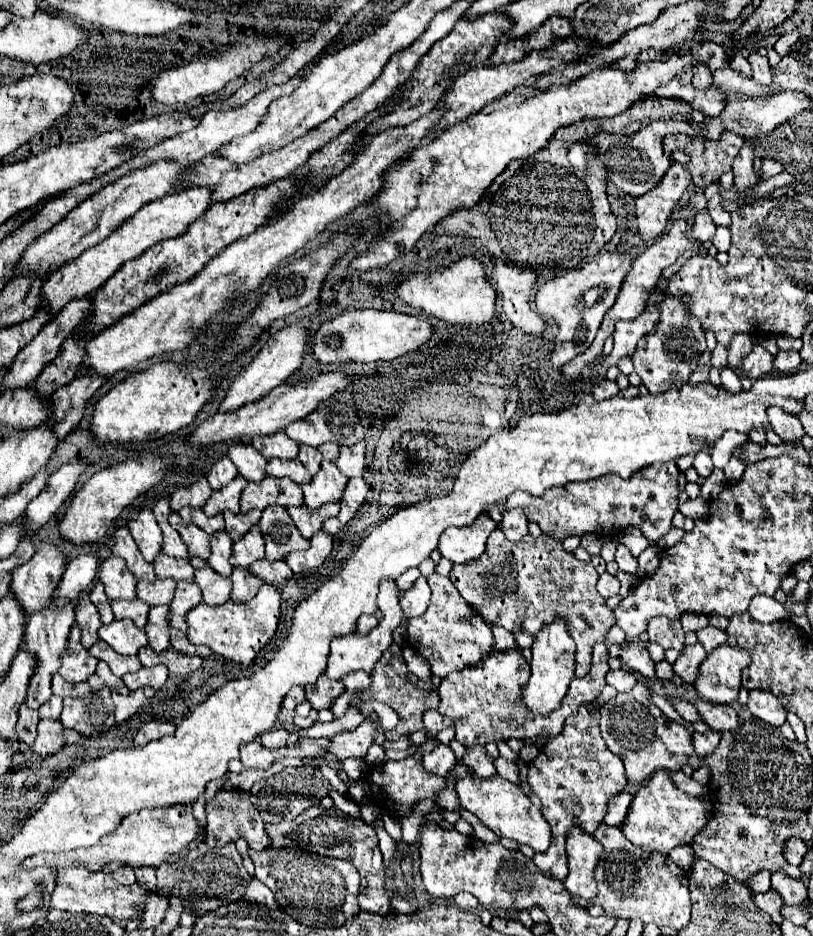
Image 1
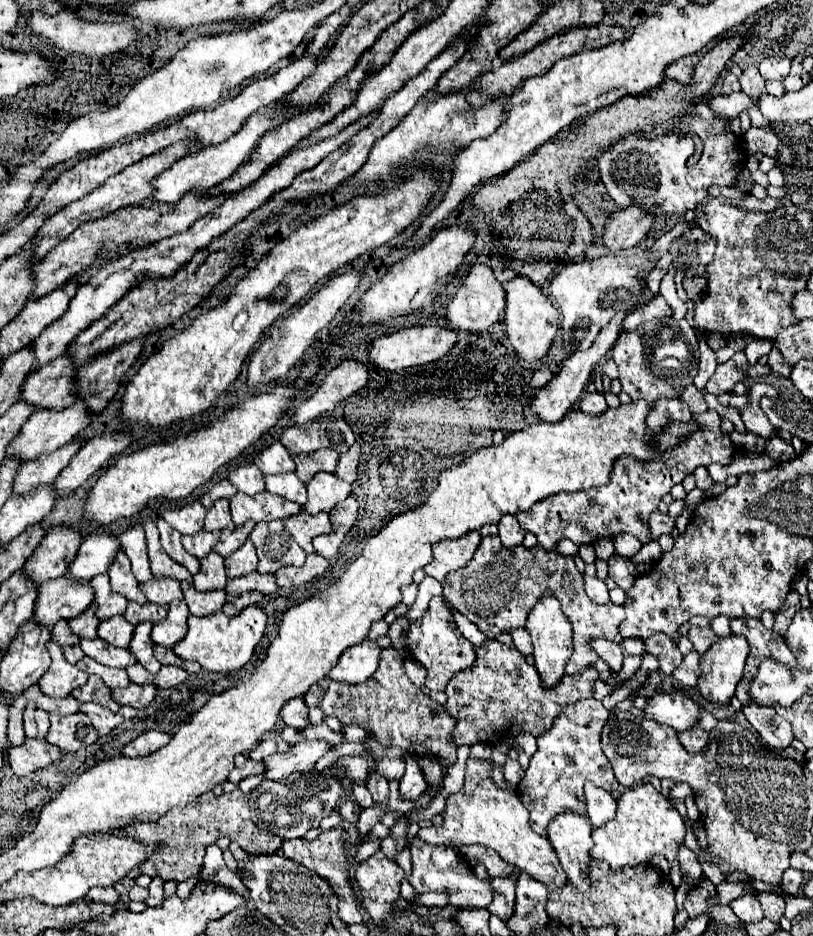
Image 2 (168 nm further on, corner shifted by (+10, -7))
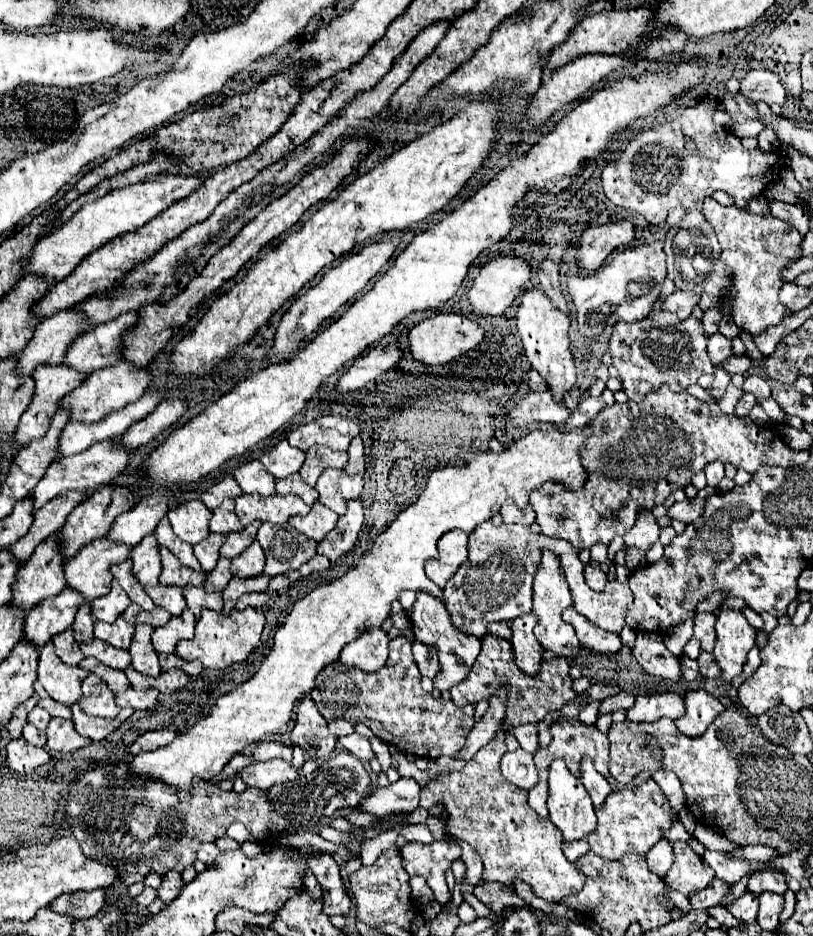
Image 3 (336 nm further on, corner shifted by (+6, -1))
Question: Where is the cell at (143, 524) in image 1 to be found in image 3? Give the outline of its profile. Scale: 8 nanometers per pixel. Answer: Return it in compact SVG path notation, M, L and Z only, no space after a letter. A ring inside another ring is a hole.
M147 534L133 550L133 574L143 586L155 586L159 584L159 572L161 572L161 560L159 560L159 544L153 534Z

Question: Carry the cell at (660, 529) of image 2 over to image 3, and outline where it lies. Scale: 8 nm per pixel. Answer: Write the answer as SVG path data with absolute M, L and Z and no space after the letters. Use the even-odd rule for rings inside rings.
M643 510L637 516L633 530L629 530L623 536L625 546L635 546L635 548L641 548L641 550L647 552L651 548L651 544L655 544L659 540L659 530L661 530L661 526L657 524L657 518L653 516L653 512Z

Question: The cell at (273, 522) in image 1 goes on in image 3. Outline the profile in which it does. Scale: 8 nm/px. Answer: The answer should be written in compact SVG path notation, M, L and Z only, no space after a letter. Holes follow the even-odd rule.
M263 522L257 532L257 540L265 550L265 574L269 576L297 570L301 564L315 556L317 548L317 544L311 538L297 532L289 524Z

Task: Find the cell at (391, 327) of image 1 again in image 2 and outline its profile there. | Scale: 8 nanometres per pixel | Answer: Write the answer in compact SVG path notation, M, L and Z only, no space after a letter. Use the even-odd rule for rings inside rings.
M413 326L413 328L403 328L397 330L389 336L383 336L379 340L375 340L369 348L369 354L373 358L373 362L383 368L383 370L405 370L411 366L425 366L431 364L435 360L439 360L441 356L449 354L453 350L453 346L457 344L457 332L451 328L443 328L443 326Z

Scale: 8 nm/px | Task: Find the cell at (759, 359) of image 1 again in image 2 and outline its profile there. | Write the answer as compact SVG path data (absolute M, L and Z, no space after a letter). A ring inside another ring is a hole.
M737 352L731 360L717 366L715 374L707 382L707 392L711 394L723 394L733 392L733 386L745 378L745 370L749 368L749 362L743 352Z

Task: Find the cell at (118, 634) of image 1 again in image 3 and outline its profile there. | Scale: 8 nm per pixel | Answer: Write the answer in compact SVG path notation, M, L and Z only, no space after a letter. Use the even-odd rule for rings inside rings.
M97 638L81 644L81 650L83 650L85 656L93 656L99 662L103 662L107 666L113 666L113 668L119 668L119 670L125 670L131 664L131 656L127 654L127 650L115 648L115 646L107 644L103 640L97 640Z

